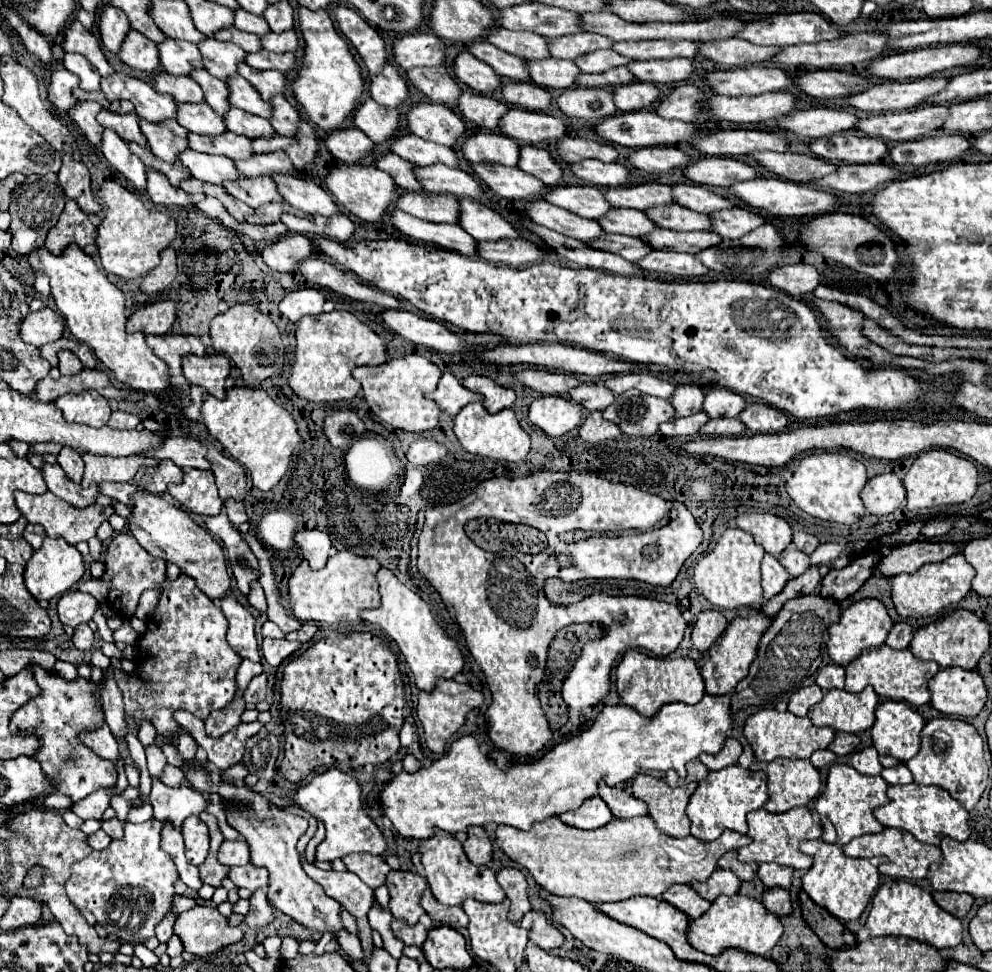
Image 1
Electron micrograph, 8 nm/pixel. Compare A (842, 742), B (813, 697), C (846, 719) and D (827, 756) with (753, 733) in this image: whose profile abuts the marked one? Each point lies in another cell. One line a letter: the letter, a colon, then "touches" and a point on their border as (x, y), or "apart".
A: touches (832, 739)
B: touches (796, 714)
C: touches (820, 726)
D: touches (817, 750)

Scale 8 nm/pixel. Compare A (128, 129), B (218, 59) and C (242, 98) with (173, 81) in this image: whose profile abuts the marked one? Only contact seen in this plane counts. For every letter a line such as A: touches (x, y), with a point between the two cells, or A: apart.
A: apart
B: apart
C: apart

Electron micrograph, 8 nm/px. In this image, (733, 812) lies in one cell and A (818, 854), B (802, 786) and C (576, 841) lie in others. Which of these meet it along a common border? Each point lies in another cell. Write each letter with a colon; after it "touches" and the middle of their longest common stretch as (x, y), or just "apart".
A: apart
B: touches (767, 787)
C: touches (718, 837)

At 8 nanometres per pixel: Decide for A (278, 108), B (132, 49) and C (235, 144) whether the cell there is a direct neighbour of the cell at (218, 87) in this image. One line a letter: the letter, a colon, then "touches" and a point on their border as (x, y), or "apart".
A: apart
B: apart
C: apart

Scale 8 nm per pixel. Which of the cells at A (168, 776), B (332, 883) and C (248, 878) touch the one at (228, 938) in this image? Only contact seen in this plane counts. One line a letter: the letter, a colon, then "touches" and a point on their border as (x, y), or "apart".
A: apart
B: apart
C: apart

